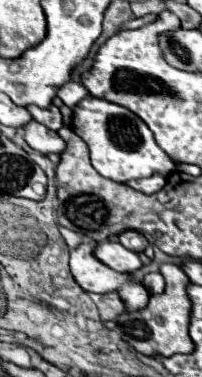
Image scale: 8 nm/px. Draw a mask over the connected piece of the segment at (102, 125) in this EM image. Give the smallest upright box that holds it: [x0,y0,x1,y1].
[71,96,175,182]

